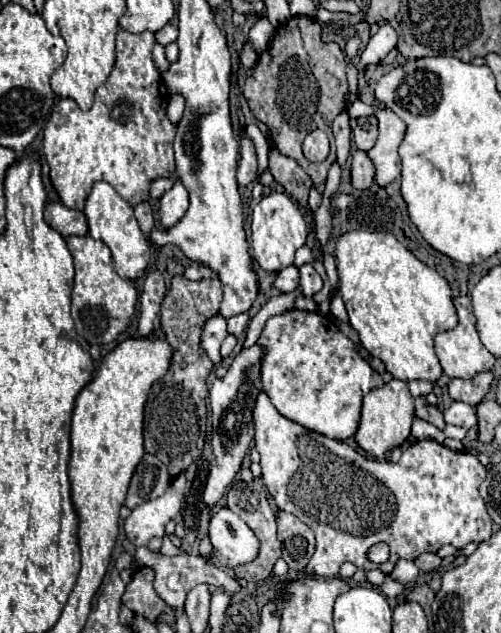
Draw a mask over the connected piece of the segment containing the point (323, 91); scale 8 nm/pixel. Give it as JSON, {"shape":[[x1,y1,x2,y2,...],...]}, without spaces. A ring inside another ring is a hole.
{"shape":[[290,17,284,25,276,29,274,41,258,57,252,75,246,79,244,97,248,101,254,117,264,123,274,137,276,149,300,163,300,167,310,175,316,187,326,183,328,167,336,161,336,147,332,137,332,119,346,107,344,97,348,91,346,81,346,55,338,43,326,43,320,39,322,27,310,17],[322,129,328,133,332,143,332,153,322,163,310,163,302,155,302,141,306,133]]}

